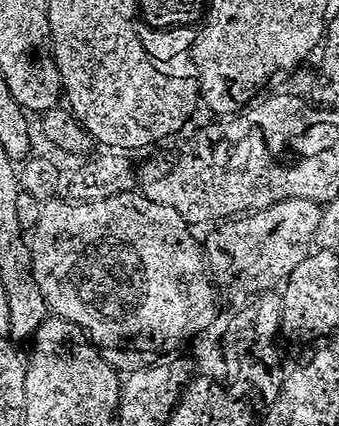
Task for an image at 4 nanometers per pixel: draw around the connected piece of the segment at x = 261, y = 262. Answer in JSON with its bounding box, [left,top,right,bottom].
[205,197,321,294]

